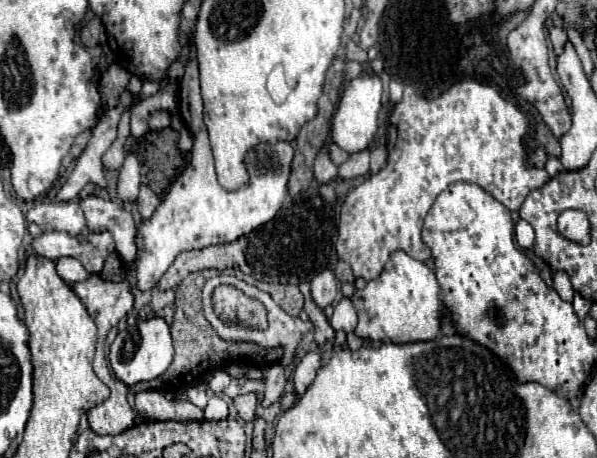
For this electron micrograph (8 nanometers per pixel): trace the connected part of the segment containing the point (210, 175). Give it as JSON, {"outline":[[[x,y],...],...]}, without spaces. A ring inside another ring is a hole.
{"outline":[[[195,58],[187,62],[185,76],[181,80],[179,100],[181,100],[179,112],[193,134],[191,162],[181,172],[181,176],[173,182],[165,200],[159,204],[157,212],[153,214],[153,218],[149,218],[143,224],[141,234],[137,234],[139,290],[151,290],[181,252],[191,248],[207,248],[215,244],[229,244],[241,236],[247,236],[255,228],[263,226],[263,222],[269,222],[271,218],[275,218],[285,198],[289,196],[287,184],[291,176],[293,146],[283,140],[261,142],[259,146],[253,146],[245,154],[245,166],[249,174],[247,186],[241,186],[239,190],[223,190],[223,186],[219,186],[207,128],[203,124],[203,100],[199,94],[199,66]]]}

